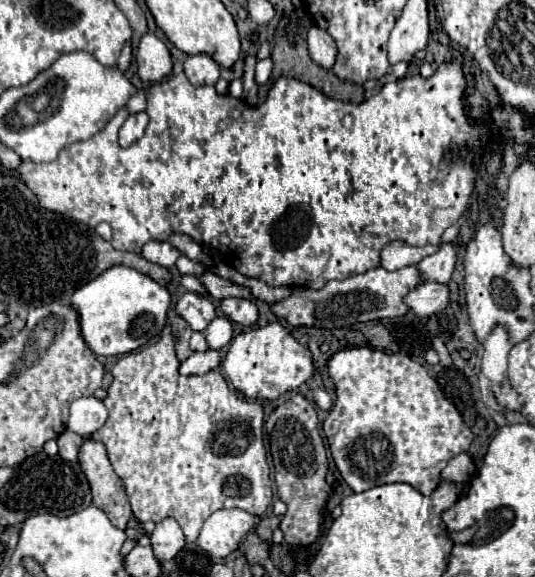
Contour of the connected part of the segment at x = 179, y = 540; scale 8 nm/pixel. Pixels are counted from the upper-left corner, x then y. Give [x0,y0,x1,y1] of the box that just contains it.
[151,517,185,561]

